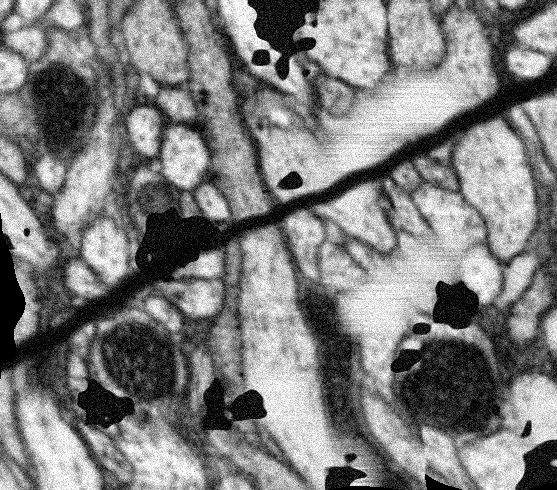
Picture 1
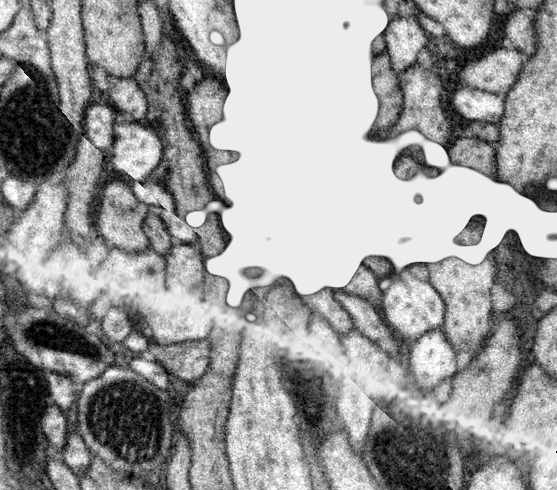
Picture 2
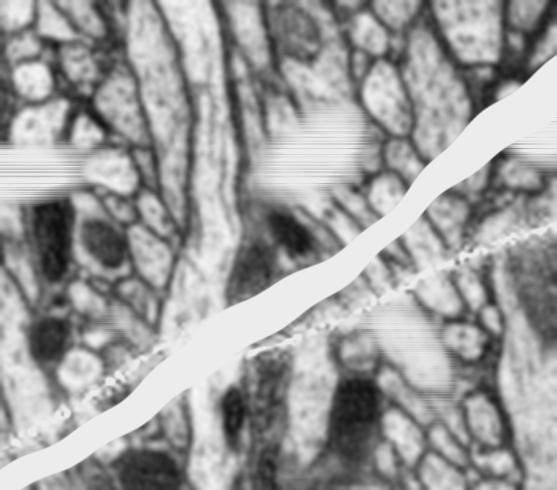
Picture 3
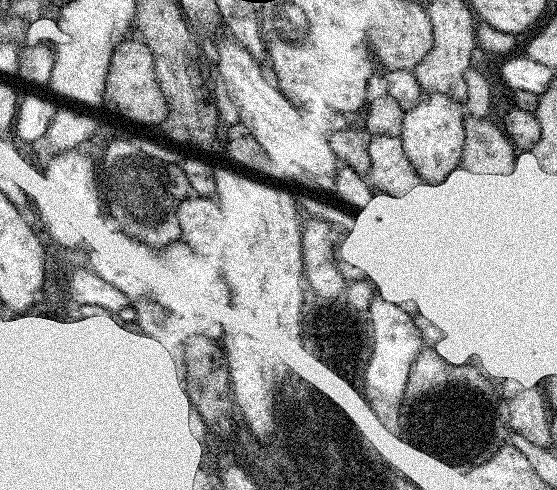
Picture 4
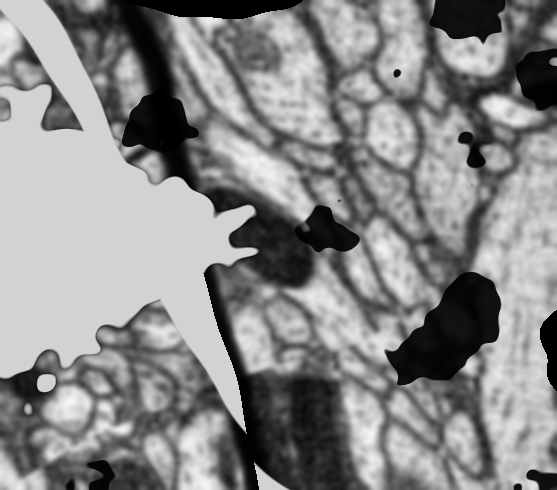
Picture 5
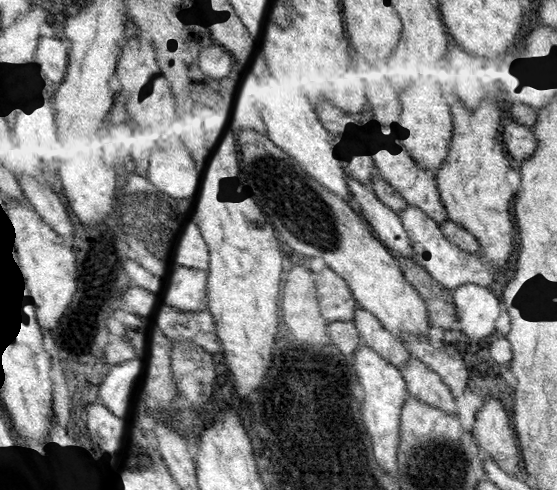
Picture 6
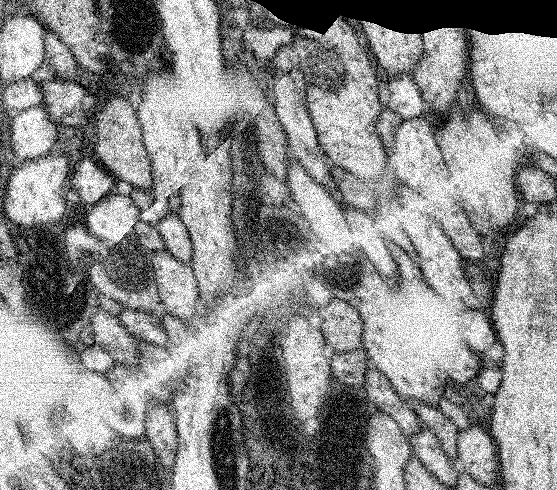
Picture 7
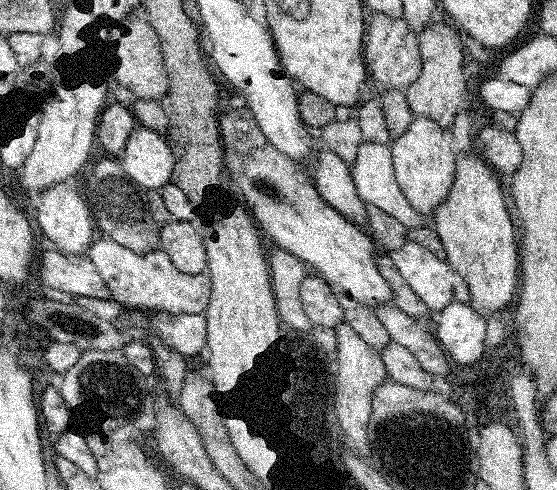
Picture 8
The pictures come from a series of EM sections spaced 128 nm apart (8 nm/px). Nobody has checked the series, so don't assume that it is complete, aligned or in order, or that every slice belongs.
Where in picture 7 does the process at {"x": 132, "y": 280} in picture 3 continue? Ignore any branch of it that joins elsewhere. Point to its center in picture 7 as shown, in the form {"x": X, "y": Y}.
{"x": 149, "y": 328}

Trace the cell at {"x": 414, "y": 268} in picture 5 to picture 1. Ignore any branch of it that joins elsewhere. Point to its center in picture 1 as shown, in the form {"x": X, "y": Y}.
{"x": 456, "y": 223}

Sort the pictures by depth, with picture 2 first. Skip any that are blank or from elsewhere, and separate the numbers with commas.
2, 1, 8, 4, 6, 5, 7, 3

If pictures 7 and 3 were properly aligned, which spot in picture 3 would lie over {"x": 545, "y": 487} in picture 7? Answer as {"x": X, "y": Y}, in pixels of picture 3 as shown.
{"x": 553, "y": 457}

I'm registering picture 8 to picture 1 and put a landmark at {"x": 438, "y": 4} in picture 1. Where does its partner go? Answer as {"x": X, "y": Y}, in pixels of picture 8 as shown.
{"x": 415, "y": 41}

